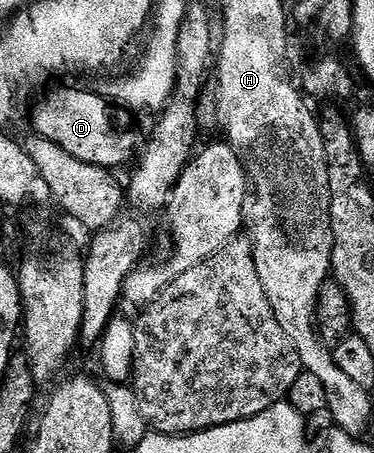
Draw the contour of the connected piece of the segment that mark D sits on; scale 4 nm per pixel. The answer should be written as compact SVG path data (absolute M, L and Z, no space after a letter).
M58 87L47 99L42 99L35 105L33 134L55 142L60 149L85 164L117 169L116 167L124 166L130 158L135 158L140 139L138 143L132 132L114 127L110 120L109 105L111 106L105 94L81 91L78 87Z

